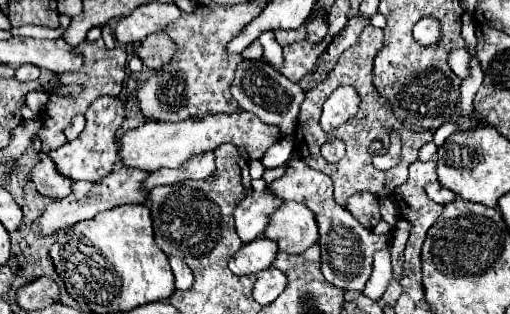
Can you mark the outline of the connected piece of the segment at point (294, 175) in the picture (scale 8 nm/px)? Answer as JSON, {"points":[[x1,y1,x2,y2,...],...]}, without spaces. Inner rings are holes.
{"points":[[294,159,292,165,286,169,284,177,272,181,268,191,276,197,288,201,298,201,306,205,318,223,318,245,320,245,320,271,324,279,344,291,364,291,366,281,372,273,372,255,378,249,388,249,388,233,376,235,370,229,364,229,360,221,356,221,344,207,340,207,332,197,332,179,320,171,310,169,302,163,302,159]]}

